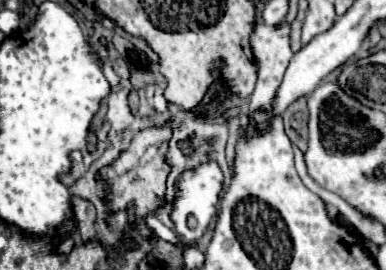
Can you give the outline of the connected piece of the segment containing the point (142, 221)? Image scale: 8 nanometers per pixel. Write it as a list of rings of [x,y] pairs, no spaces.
[[[172,116],[162,126],[150,126],[150,128],[144,128],[144,130],[136,132],[130,140],[130,146],[126,150],[122,150],[112,164],[108,164],[100,170],[100,178],[108,186],[108,196],[106,196],[108,212],[118,214],[122,210],[134,208],[136,220],[134,220],[134,224],[130,222],[124,228],[124,236],[120,238],[120,244],[118,244],[122,254],[128,252],[128,250],[134,250],[138,246],[138,238],[132,236],[132,230],[138,230],[138,236],[146,242],[150,242],[150,236],[154,234],[152,228],[146,224],[146,216],[154,214],[154,210],[164,206],[166,178],[170,174],[170,164],[166,162],[166,152],[168,152],[168,142],[170,142],[170,136],[172,136],[172,128],[176,124],[178,124],[176,118]]]

